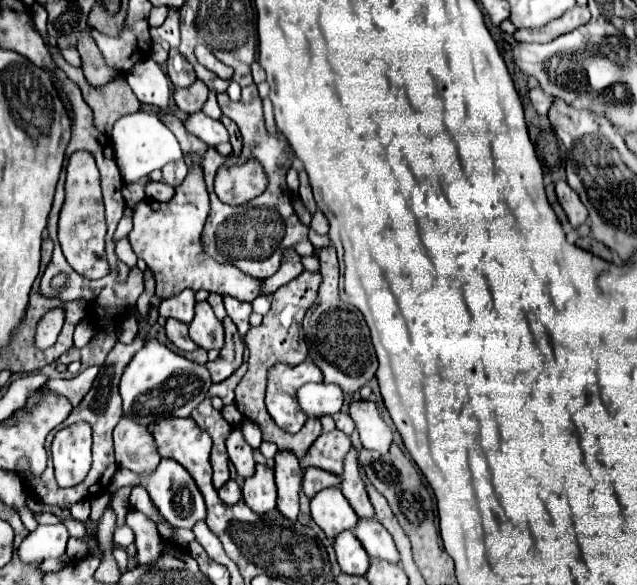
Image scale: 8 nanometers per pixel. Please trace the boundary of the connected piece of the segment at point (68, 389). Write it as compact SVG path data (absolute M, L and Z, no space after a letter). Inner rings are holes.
M90 366L84 372L80 372L76 378L70 378L70 380L48 380L48 390L66 396L68 400L72 400L72 406L78 406L78 402L92 388L92 382L94 382L96 374L98 374L98 366Z

